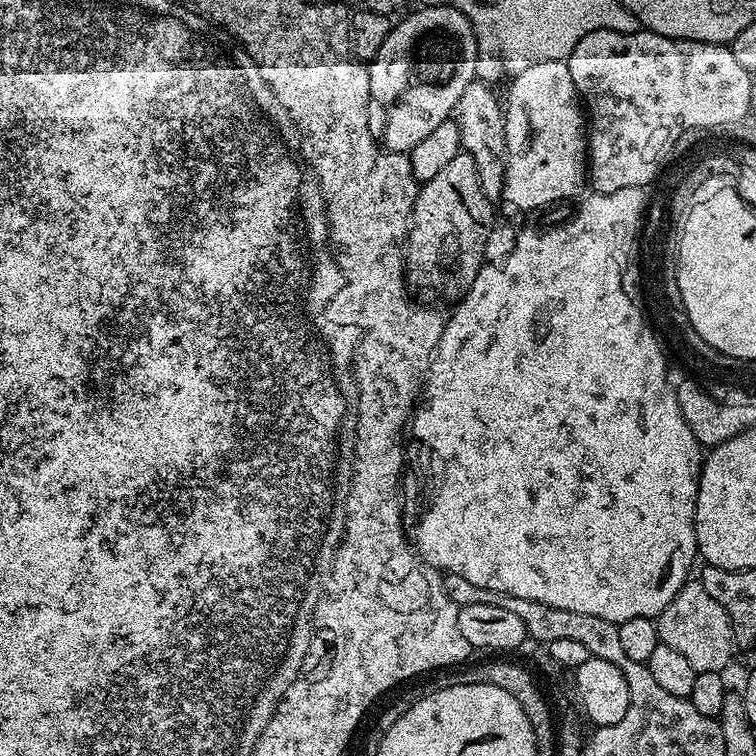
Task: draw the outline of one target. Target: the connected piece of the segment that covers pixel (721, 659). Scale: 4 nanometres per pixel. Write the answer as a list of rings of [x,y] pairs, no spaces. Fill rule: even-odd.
[[[689,582],[678,590],[674,602],[666,606],[660,615],[655,617],[656,629],[660,635],[661,644],[678,650],[678,654],[686,657],[686,662],[694,666],[697,672],[723,673],[724,667],[732,660],[734,641],[730,618],[726,618],[726,610],[706,594],[706,590],[698,582]]]

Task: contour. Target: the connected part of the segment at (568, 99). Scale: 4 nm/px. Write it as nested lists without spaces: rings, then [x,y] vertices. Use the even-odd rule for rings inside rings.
[[[567,60],[538,62],[530,70],[511,77],[508,100],[503,105],[504,125],[506,126],[506,178],[502,205],[504,212],[512,216],[515,212],[532,212],[559,200],[581,195],[580,187],[586,184],[588,162],[588,142],[586,139],[586,116],[582,111],[582,101],[576,95],[574,78],[570,78]]]

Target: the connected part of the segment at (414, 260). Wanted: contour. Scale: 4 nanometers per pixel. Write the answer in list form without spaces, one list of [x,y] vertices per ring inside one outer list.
[[[463,150],[443,170],[438,170],[434,178],[419,185],[406,237],[406,268],[411,279],[412,276],[416,279],[418,287],[451,302],[459,301],[461,296],[468,293],[474,278],[478,278],[486,263],[484,243],[492,232],[492,208],[493,201],[486,198],[478,182],[478,166],[474,166],[474,158]]]

